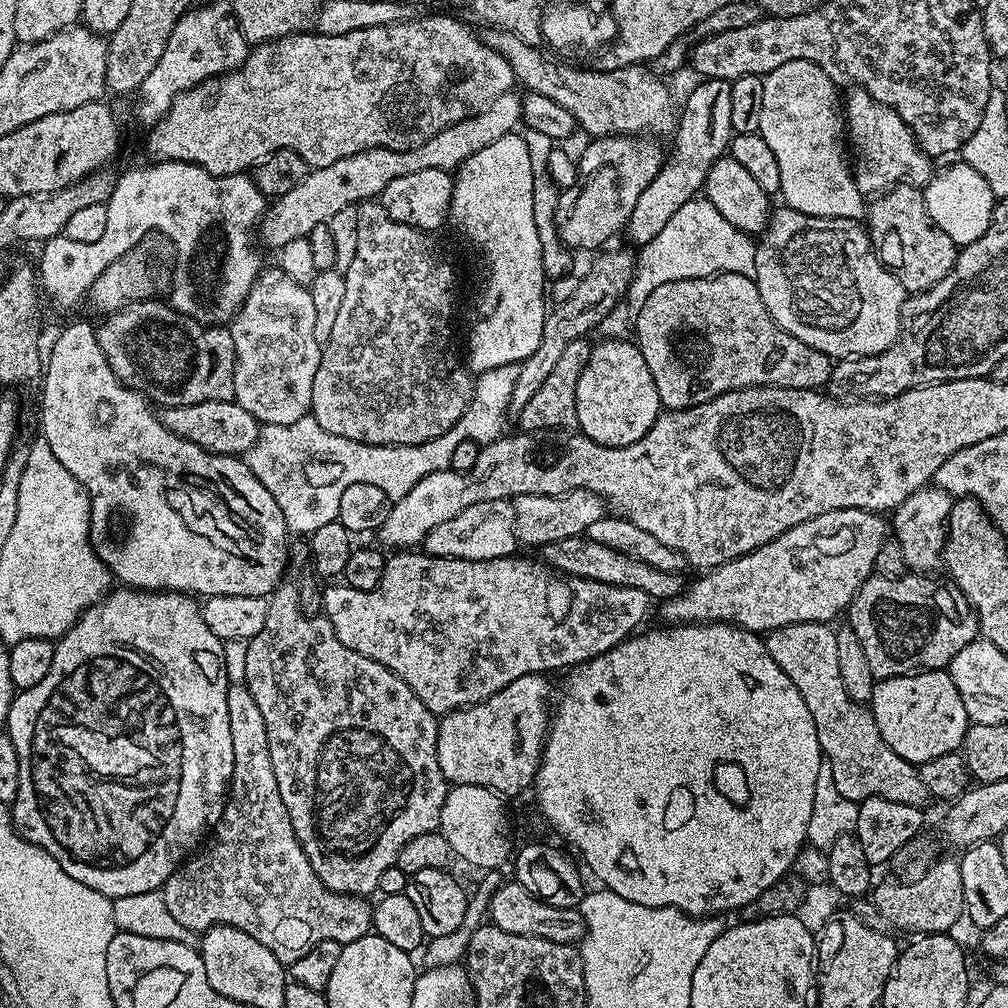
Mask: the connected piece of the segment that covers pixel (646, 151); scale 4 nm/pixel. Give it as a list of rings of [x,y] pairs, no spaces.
[[[639,135],[630,136],[597,136],[589,139],[584,153],[578,157],[578,171],[576,181],[569,188],[563,189],[556,198],[556,233],[558,238],[569,249],[596,248],[604,244],[615,232],[625,231],[630,214],[634,212],[634,205],[642,190],[654,182],[662,163],[660,148],[652,138],[641,138]]]

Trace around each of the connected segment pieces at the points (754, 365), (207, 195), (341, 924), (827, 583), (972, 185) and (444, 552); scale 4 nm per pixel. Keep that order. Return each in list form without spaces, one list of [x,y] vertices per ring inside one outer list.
[[[720,272],[715,276],[690,278],[684,281],[667,282],[659,286],[646,298],[646,304],[640,313],[634,318],[634,340],[640,345],[642,358],[646,358],[646,366],[650,366],[650,374],[654,374],[654,386],[658,386],[658,398],[665,409],[693,408],[702,402],[710,402],[727,392],[733,392],[739,388],[759,388],[767,386],[770,388],[810,388],[820,390],[828,383],[832,376],[833,361],[826,354],[814,350],[814,346],[806,346],[806,342],[798,342],[786,330],[782,330],[774,322],[774,318],[766,310],[762,302],[762,294],[758,294],[758,286],[755,279],[736,273]]]
[[[181,160],[148,163],[152,164],[128,168],[120,177],[115,177],[107,203],[106,234],[102,234],[102,238],[94,242],[74,242],[61,234],[43,241],[41,248],[44,249],[40,252],[40,264],[38,263],[38,283],[43,295],[47,299],[49,296],[60,308],[74,307],[83,296],[85,299],[91,293],[94,282],[100,277],[102,270],[106,270],[106,266],[118,262],[118,258],[134,250],[134,246],[138,246],[143,240],[159,234],[172,243],[172,307],[191,320],[197,320],[199,324],[227,325],[244,305],[245,298],[256,284],[256,277],[262,271],[254,233],[266,211],[266,198],[248,174],[215,176],[196,164],[187,164]]]
[[[229,683],[226,714],[230,722],[230,739],[234,741],[234,774],[224,801],[224,813],[207,843],[183,861],[164,883],[162,895],[166,910],[170,910],[170,915],[186,926],[186,930],[197,934],[207,932],[216,924],[246,930],[250,938],[258,938],[258,942],[262,942],[262,946],[285,966],[291,966],[310,950],[310,946],[318,946],[318,942],[338,942],[343,946],[369,935],[372,932],[372,904],[362,896],[338,894],[322,883],[294,834],[294,826],[290,826],[290,814],[286,814],[282,794],[278,794],[274,766],[270,766],[266,722],[262,722],[258,702],[254,702],[254,694],[250,694],[247,684]]]
[[[847,508],[846,510],[830,510],[826,514],[818,514],[818,518],[810,518],[806,522],[802,522],[798,526],[790,530],[778,534],[778,538],[774,538],[774,542],[766,542],[766,546],[758,546],[758,550],[754,550],[745,556],[734,558],[730,562],[720,564],[717,568],[707,569],[692,585],[685,587],[674,598],[663,601],[664,616],[669,625],[683,626],[685,624],[694,624],[703,622],[705,624],[735,624],[737,628],[744,628],[747,632],[755,632],[757,634],[767,634],[781,628],[782,626],[790,626],[791,624],[805,624],[806,622],[814,622],[815,624],[828,624],[836,615],[843,613],[845,609],[851,605],[856,598],[856,593],[860,587],[868,581],[868,577],[873,575],[876,567],[876,559],[878,558],[878,550],[882,550],[885,540],[889,539],[890,528],[886,523],[885,517],[879,512],[867,512],[861,508]]]
[[[957,162],[941,172],[939,169],[923,185],[922,191],[930,218],[957,246],[978,242],[978,238],[982,238],[982,234],[986,234],[986,230],[992,225],[998,197],[990,190],[990,182],[986,182],[986,178],[982,178],[982,174],[974,170],[974,166]]]
[[[511,499],[476,502],[474,506],[466,506],[462,514],[454,514],[450,522],[442,522],[442,526],[430,530],[424,538],[422,548],[429,556],[470,562],[513,555],[517,551],[518,541]]]

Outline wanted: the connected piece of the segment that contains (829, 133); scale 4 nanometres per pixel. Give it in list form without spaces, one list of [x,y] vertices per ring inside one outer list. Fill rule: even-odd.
[[[805,60],[782,62],[782,66],[778,66],[778,70],[770,70],[763,76],[763,79],[761,124],[758,135],[764,139],[766,146],[770,146],[770,150],[774,150],[774,159],[778,161],[778,174],[780,175],[779,195],[784,196],[783,203],[802,214],[810,214],[818,218],[846,218],[857,222],[863,221],[866,216],[866,197],[858,190],[853,169],[850,167],[849,157],[846,155],[846,121],[842,115],[841,97],[839,95],[836,97],[836,92],[838,92],[837,84],[817,64],[806,62]]]

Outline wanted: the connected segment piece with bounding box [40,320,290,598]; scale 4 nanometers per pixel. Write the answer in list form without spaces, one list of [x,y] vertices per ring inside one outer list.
[[[76,320],[73,324],[68,324],[56,336],[56,341],[52,344],[52,349],[47,349],[46,352],[46,367],[42,372],[42,385],[44,389],[40,392],[40,428],[42,431],[42,438],[50,446],[50,450],[54,450],[54,458],[58,458],[58,462],[62,462],[62,466],[66,466],[66,470],[70,470],[70,474],[74,474],[74,478],[78,478],[78,482],[82,482],[82,486],[86,490],[86,494],[90,498],[90,534],[89,540],[94,542],[96,555],[99,556],[100,561],[107,566],[109,572],[121,585],[130,588],[139,588],[142,592],[187,592],[195,594],[200,598],[207,598],[210,596],[271,596],[275,588],[280,587],[284,576],[284,547],[288,544],[290,533],[284,519],[282,518],[282,510],[278,510],[278,502],[274,502],[274,494],[270,494],[270,490],[266,490],[266,486],[262,486],[262,482],[258,482],[258,478],[254,478],[254,474],[248,468],[247,463],[239,456],[220,456],[216,452],[205,452],[202,446],[194,446],[194,442],[186,442],[186,438],[178,438],[178,434],[174,434],[166,428],[160,421],[159,415],[154,411],[153,405],[150,403],[147,396],[143,396],[141,392],[135,392],[133,388],[128,388],[119,378],[114,374],[114,370],[110,370],[110,366],[106,362],[106,354],[102,354],[100,344],[96,341],[96,328],[93,325],[88,325],[84,320]]]

